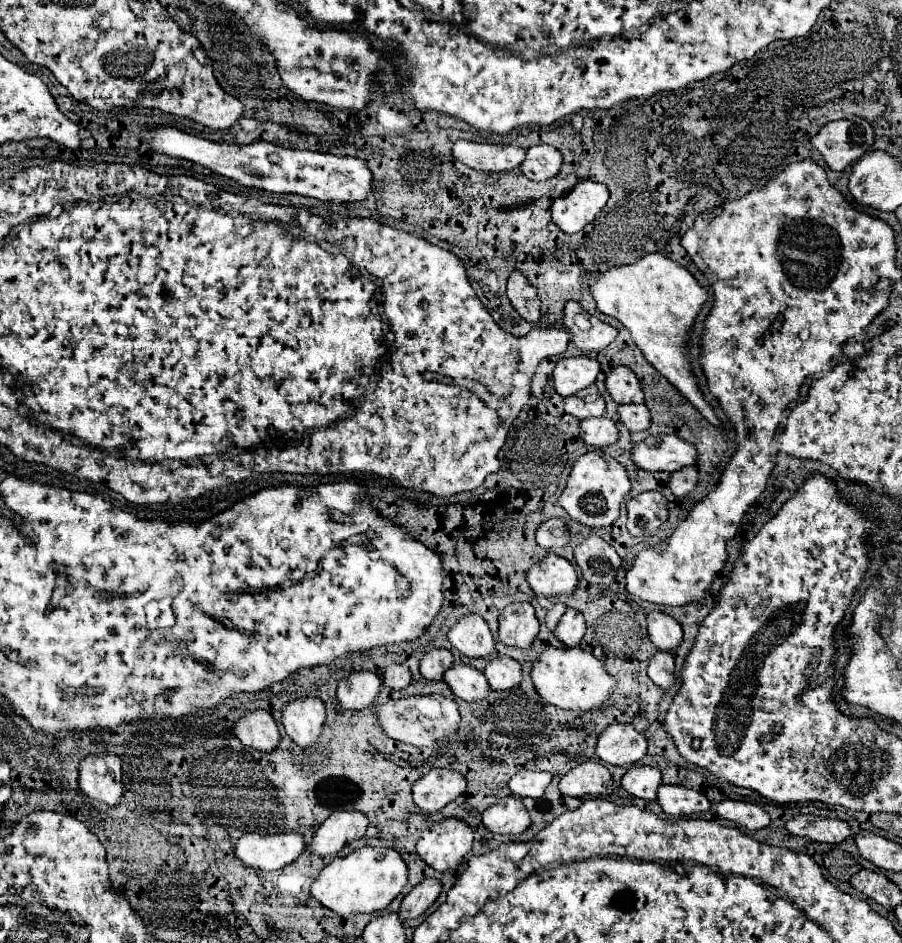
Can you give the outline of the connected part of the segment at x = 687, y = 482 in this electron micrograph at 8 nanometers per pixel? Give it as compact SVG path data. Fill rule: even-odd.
M692 465L692 467L684 467L684 469L678 469L678 471L674 471L672 475L670 475L670 489L672 489L672 493L676 495L676 497L682 497L682 495L688 495L692 489L694 489L694 485L696 485L696 479L698 477L698 473L696 473L696 467Z

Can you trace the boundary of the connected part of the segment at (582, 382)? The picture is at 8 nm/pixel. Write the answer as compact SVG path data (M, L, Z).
M586 355L564 357L556 363L552 379L554 379L556 391L562 397L570 397L580 389L592 385L598 373L600 373L600 363L596 359L590 359Z

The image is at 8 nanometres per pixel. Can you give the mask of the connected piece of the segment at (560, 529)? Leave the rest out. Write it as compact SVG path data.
M548 519L536 531L536 543L548 551L568 543L568 525L562 519Z

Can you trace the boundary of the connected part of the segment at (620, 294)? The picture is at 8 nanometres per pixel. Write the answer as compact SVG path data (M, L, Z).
M650 253L632 265L612 267L610 271L606 271L602 277L596 279L590 291L598 311L616 317L630 331L634 343L638 345L646 361L670 383L674 383L674 387L682 391L684 397L688 397L688 401L712 425L718 427L720 421L716 419L712 407L704 401L696 385L696 379L690 371L690 365L686 363L686 351L684 351L684 339L686 339L684 335L692 327L694 317L698 315L702 303L708 299L708 291L698 285L694 275L676 261Z

